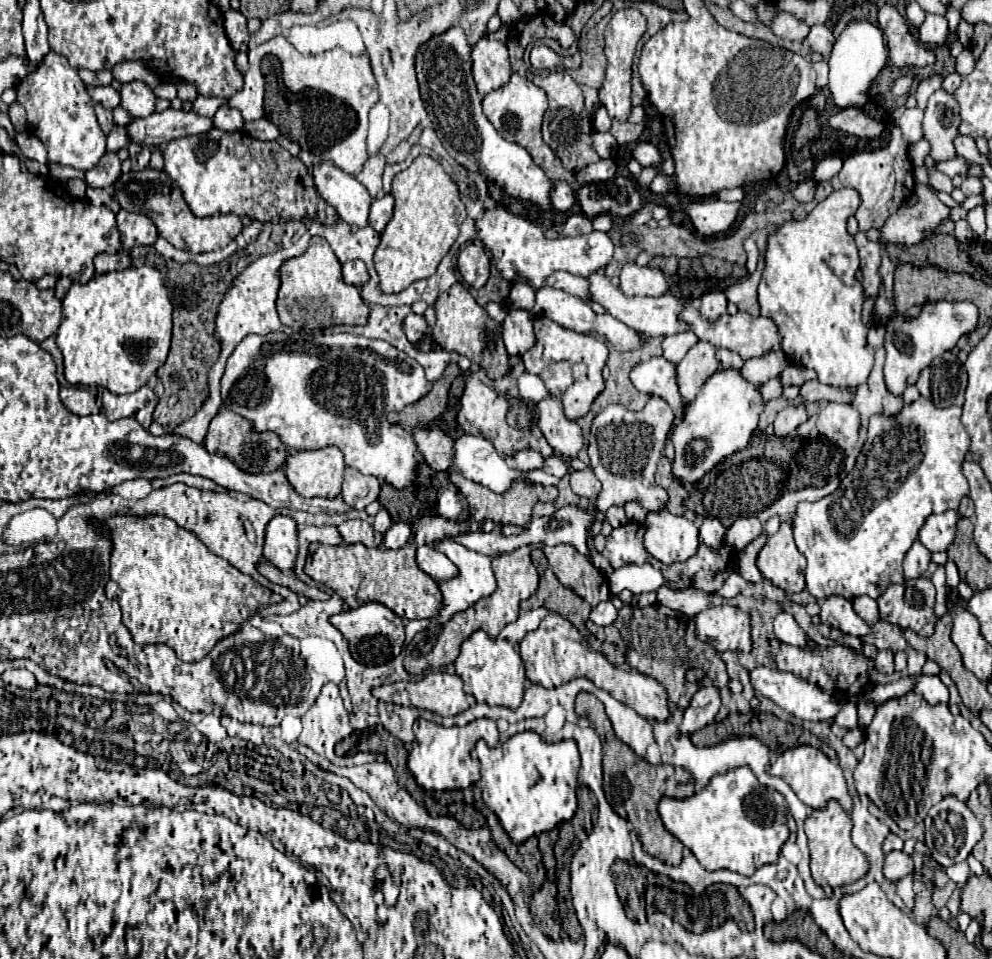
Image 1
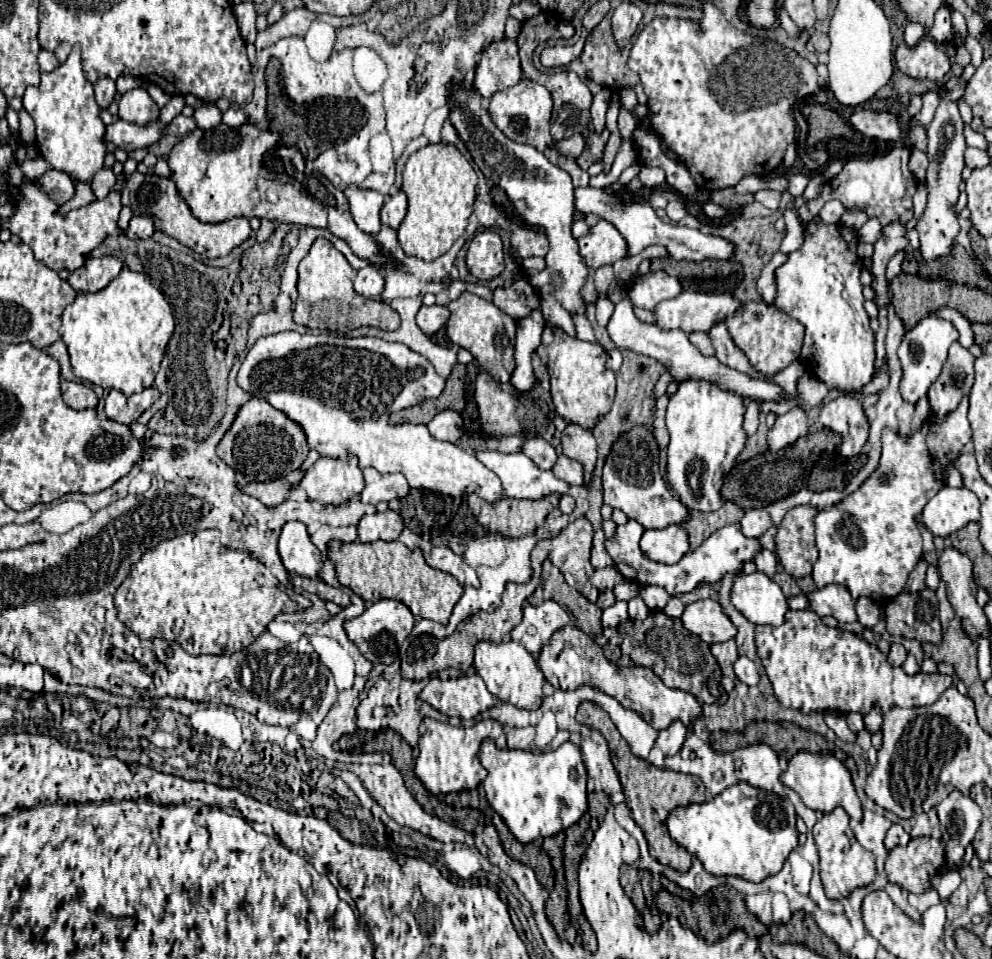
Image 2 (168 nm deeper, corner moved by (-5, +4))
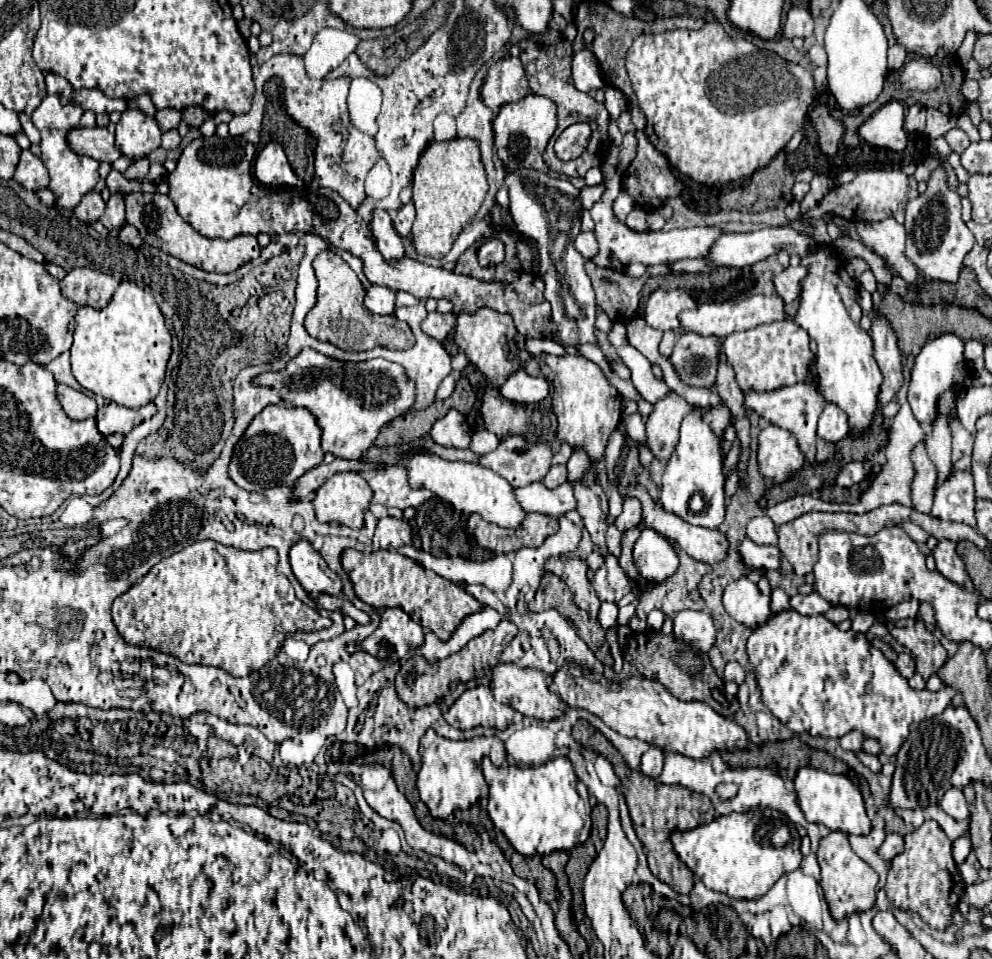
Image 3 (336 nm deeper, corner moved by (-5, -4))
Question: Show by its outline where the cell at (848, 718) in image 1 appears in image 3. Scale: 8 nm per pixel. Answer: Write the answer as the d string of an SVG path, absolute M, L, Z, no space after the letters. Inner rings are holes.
M850 731L844 737L840 737L840 745L846 751L860 751L862 749L862 741L864 741L864 735L860 731Z

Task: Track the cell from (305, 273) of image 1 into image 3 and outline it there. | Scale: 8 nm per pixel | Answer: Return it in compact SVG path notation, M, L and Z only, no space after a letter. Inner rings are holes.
M324 249L316 255L314 259L314 271L318 279L318 289L316 289L316 305L308 311L304 319L306 331L320 339L320 341L330 341L336 347L344 351L364 351L372 349L376 345L388 347L388 349L408 349L414 343L414 335L410 327L396 319L394 315L374 315L364 309L364 287L356 273L348 267L348 263L332 253L330 249Z

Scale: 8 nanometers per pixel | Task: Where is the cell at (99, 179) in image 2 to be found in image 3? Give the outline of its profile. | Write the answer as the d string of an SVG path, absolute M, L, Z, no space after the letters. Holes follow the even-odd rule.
M90 191L90 193L86 193L84 197L82 197L82 201L80 201L80 205L74 209L76 211L76 217L78 217L78 221L86 221L86 223L92 223L92 221L98 221L100 217L102 217L102 213L104 213L104 201L102 201L102 197L100 197L100 193L96 193L96 191Z

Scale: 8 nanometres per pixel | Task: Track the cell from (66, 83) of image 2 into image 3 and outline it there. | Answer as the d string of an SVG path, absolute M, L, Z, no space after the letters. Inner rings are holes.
M46 95L42 99L42 103L36 107L36 111L32 113L32 123L36 125L36 129L42 135L40 147L42 147L42 155L40 159L44 161L48 173L50 173L50 189L56 195L56 205L62 207L70 207L74 209L80 199L92 191L96 187L96 183L100 181L100 173L98 173L98 163L92 161L90 157L84 157L80 153L76 153L70 145L68 145L68 133L72 129L80 129L80 117L84 115L84 109L80 105L76 105L74 101L62 103L60 97L56 95Z

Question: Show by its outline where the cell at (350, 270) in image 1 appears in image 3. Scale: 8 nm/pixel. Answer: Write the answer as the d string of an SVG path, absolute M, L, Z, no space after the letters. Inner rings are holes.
M370 285L364 295L364 305L370 313L376 315L392 315L394 313L394 297L396 293L382 285Z

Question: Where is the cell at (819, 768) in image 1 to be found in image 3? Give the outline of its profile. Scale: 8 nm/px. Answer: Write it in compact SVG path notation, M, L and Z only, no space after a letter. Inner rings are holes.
M802 767L796 773L794 787L796 787L796 795L798 795L798 799L796 799L798 807L802 809L804 817L810 823L822 823L830 831L840 829L840 831L844 831L848 835L870 833L872 825L870 825L870 819L866 815L860 789L846 775L834 775L834 773L826 773L822 769Z

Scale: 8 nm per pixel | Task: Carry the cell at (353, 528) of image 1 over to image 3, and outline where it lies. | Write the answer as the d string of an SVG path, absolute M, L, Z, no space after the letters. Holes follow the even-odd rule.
M384 517L378 521L374 537L372 537L372 547L374 551L378 549L398 549L402 545L412 544L412 529L406 521L394 519L394 517Z

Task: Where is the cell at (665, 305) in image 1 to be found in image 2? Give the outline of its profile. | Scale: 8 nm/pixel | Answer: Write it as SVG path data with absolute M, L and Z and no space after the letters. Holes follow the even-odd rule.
M682 291L678 297L662 301L656 307L658 327L662 329L682 329L708 331L716 321L726 321L740 309L742 301L732 293L694 293Z

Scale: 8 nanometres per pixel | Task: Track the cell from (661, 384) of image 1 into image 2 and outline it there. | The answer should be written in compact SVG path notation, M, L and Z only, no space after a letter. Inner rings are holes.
M708 381L678 383L678 393L672 395L666 411L666 427L670 433L666 473L670 489L688 509L710 513L722 507L720 487L746 443L742 421L742 397L722 391Z

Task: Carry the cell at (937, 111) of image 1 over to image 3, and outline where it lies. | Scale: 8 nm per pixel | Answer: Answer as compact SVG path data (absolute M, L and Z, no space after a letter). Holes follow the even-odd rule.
M938 159L938 167L928 179L926 193L906 205L904 227L908 235L904 255L924 273L924 277L930 281L938 279L956 283L962 269L962 259L974 245L974 235L960 217L960 195L948 185L948 173L942 159Z

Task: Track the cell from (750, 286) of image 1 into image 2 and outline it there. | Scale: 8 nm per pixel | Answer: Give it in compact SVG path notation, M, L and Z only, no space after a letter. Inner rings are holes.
M776 253L772 257L772 261L762 269L762 275L758 279L758 291L766 303L774 303L774 299L776 299L776 277L774 277L774 273L786 259L788 257L784 253Z

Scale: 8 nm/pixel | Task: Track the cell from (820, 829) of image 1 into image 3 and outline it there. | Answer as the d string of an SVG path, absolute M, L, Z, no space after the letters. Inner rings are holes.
M830 831L828 837L822 837L816 855L822 869L820 885L834 919L844 919L850 913L868 911L874 905L876 901L874 887L878 883L878 873L850 849L848 835L844 831Z

